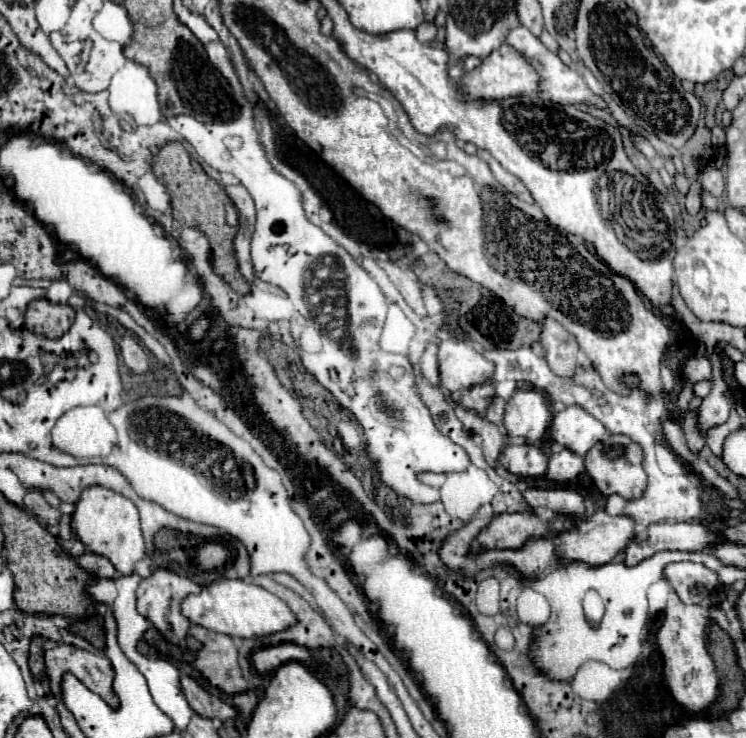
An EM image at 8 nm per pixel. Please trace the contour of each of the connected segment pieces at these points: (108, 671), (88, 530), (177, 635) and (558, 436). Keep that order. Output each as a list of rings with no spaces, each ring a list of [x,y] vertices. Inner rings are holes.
[[[56,643],[52,649],[44,653],[44,661],[54,697],[60,699],[60,679],[62,673],[68,671],[82,681],[102,681],[102,691],[106,691],[106,703],[118,707],[118,697],[112,691],[114,671],[104,655],[96,655],[66,643]]]
[[[94,485],[82,491],[80,499],[74,505],[72,513],[72,531],[78,535],[78,539],[96,555],[102,555],[110,559],[110,563],[116,567],[118,573],[130,575],[134,571],[134,565],[144,559],[144,539],[140,531],[138,521],[138,509],[134,503],[106,487]]]
[[[158,569],[154,571],[150,577],[142,579],[140,587],[138,587],[138,613],[146,615],[146,619],[150,619],[150,623],[174,645],[178,647],[188,647],[192,643],[192,637],[186,635],[190,621],[180,613],[180,603],[186,595],[190,593],[198,593],[200,585],[196,585],[194,581],[190,581],[188,577],[176,575],[172,571],[166,569]]]
[[[572,405],[554,415],[550,425],[550,437],[560,447],[570,447],[570,451],[584,457],[590,447],[594,447],[594,443],[606,437],[606,429],[582,407]]]

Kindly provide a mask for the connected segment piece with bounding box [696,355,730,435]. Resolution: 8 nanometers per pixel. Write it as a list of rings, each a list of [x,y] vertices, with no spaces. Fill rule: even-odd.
[[[712,355],[712,371],[714,371],[714,385],[712,391],[706,399],[702,399],[700,407],[698,407],[698,429],[706,435],[712,427],[726,423],[728,413],[730,413],[730,403],[724,397],[724,389],[726,383],[722,379],[722,371],[720,371],[720,357]]]

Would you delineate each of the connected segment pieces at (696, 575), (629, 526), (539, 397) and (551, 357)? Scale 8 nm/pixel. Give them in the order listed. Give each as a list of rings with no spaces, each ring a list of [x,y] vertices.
[[[670,563],[666,565],[664,579],[682,599],[682,603],[704,603],[710,599],[718,583],[716,573],[698,563]]]
[[[596,511],[586,519],[580,519],[572,531],[558,535],[558,559],[560,561],[582,561],[590,563],[590,567],[600,567],[602,563],[610,563],[614,557],[620,555],[626,543],[634,537],[634,521],[630,517],[618,515],[612,517],[606,511]]]
[[[520,389],[506,403],[502,421],[510,437],[520,437],[528,443],[538,443],[544,437],[550,419],[552,413],[548,409],[544,393],[536,389]]]
[[[544,319],[540,343],[546,351],[546,361],[556,375],[572,377],[578,371],[578,341],[558,321]]]

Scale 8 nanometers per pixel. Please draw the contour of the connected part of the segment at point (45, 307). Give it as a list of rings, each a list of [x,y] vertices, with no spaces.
[[[34,299],[26,309],[26,329],[48,339],[62,337],[74,321],[70,305],[54,305],[48,299]]]

